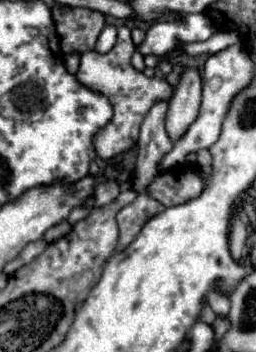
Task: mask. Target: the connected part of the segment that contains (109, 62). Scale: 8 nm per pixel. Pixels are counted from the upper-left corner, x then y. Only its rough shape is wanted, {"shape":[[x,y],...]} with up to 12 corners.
{"shape":[[131,29],[105,55],[83,53],[79,83],[113,119],[97,131],[105,161],[137,145],[141,123],[173,87],[131,65]]}

